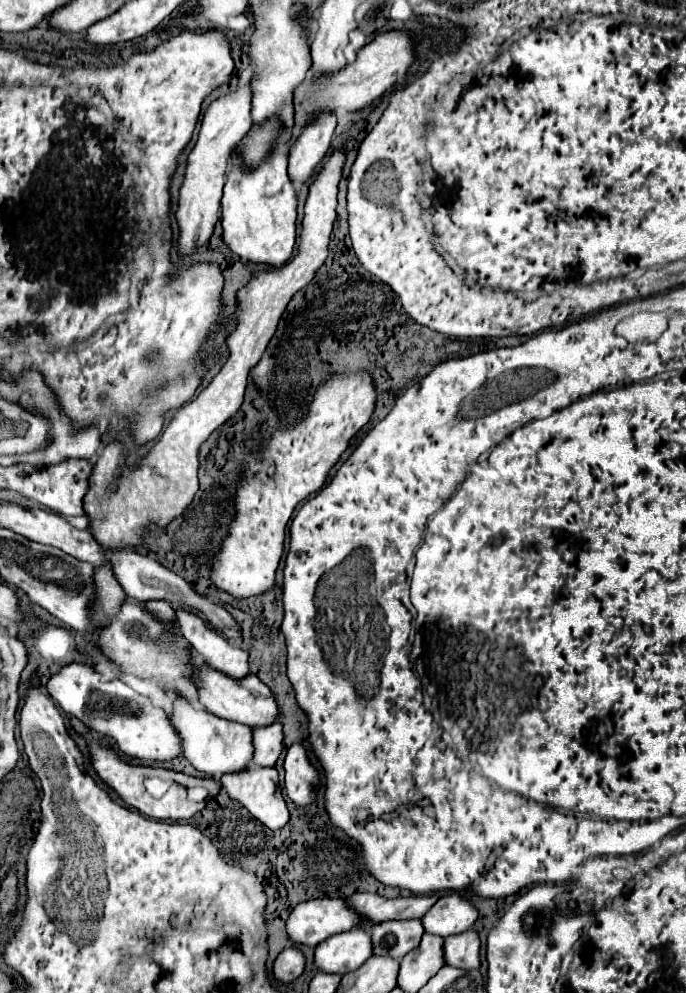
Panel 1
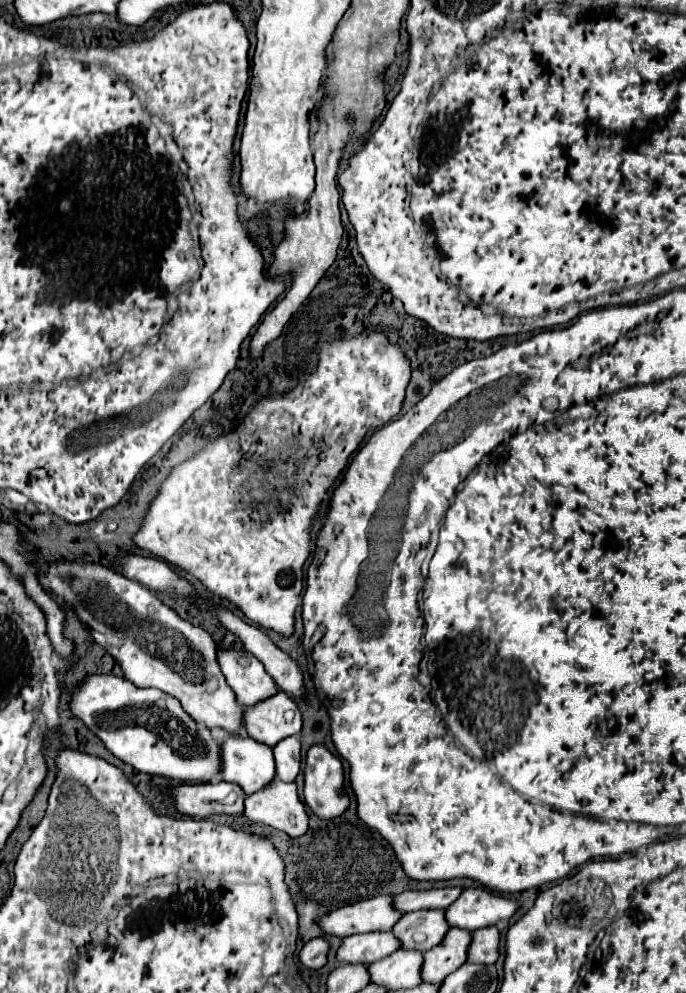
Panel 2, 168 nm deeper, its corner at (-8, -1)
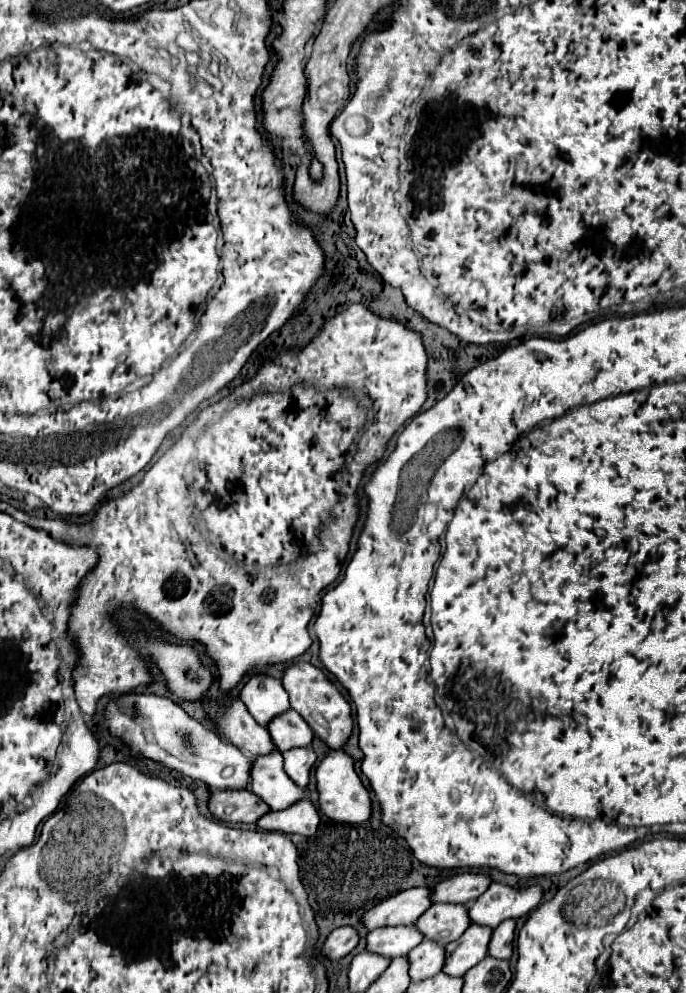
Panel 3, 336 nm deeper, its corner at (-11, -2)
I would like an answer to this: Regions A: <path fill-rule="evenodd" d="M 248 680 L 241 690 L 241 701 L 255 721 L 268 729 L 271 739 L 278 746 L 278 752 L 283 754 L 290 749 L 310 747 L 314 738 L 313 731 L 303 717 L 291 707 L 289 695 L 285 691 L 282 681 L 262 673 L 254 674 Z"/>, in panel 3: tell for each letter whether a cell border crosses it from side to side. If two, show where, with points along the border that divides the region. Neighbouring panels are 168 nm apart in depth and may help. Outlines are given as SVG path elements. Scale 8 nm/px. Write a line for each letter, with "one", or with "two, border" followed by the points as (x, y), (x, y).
A: two, border (291, 708), (278, 715), (265, 727)

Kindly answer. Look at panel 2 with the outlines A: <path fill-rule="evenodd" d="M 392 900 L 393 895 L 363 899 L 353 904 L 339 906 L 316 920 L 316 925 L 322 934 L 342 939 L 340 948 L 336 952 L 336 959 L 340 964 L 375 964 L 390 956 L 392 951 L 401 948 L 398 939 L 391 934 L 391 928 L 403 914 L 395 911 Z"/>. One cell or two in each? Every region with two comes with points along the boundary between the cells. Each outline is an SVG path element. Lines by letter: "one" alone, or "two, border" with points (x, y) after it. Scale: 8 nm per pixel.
A: two, border (390, 931), (354, 933), (346, 935), (342, 939)

